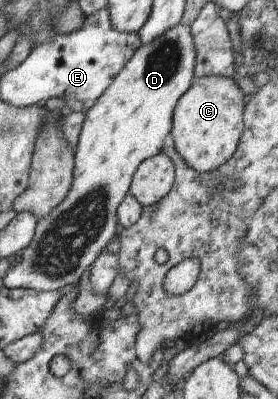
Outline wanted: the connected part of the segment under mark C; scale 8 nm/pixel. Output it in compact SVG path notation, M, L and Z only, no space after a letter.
M202 76L195 78L186 94L178 99L170 134L176 152L190 168L199 173L212 172L234 156L244 132L246 100L243 95L233 79L226 76Z

